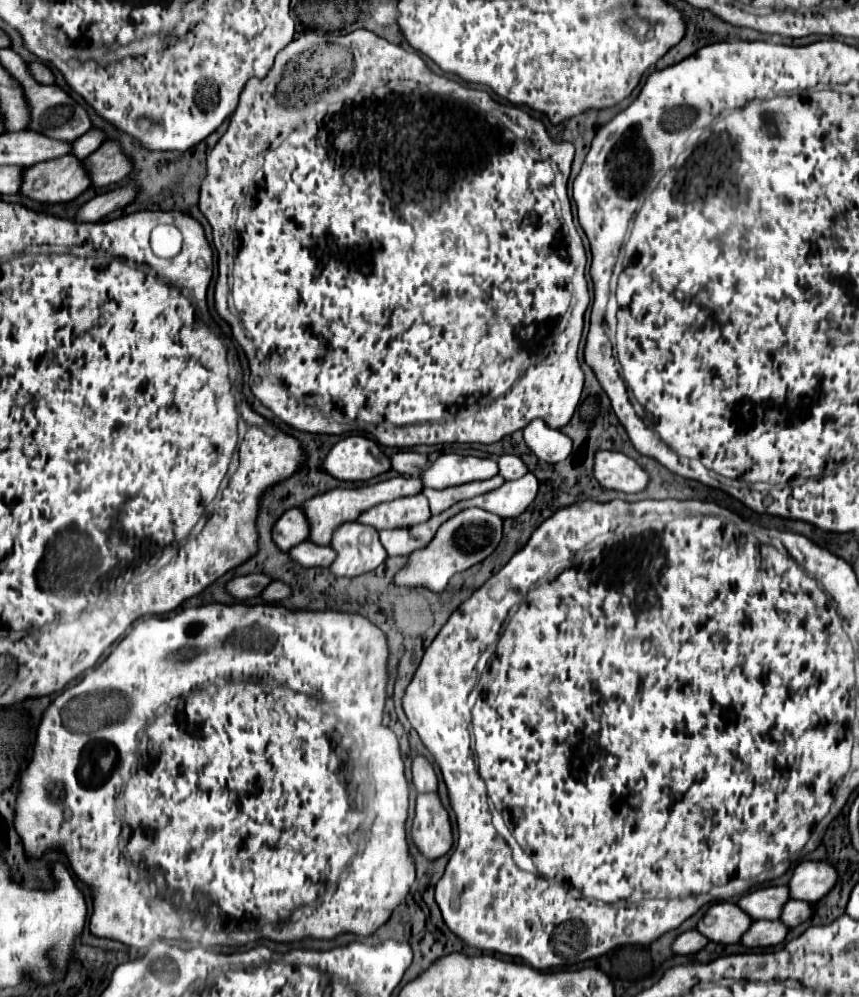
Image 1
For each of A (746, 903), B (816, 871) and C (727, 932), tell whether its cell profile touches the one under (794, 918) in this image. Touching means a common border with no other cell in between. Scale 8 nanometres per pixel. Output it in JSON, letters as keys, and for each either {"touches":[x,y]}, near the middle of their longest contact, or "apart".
{"A":{"touches":[781,908]},"B":{"touches":[801,900]},"C":"apart"}

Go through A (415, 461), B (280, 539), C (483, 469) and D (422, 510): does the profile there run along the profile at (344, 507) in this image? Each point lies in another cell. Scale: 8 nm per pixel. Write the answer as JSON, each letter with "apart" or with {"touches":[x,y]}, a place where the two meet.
{"A":{"touches":[409,475]},"B":{"touches":[306,521]},"C":{"touches":[420,482]},"D":{"touches":[386,501]}}

